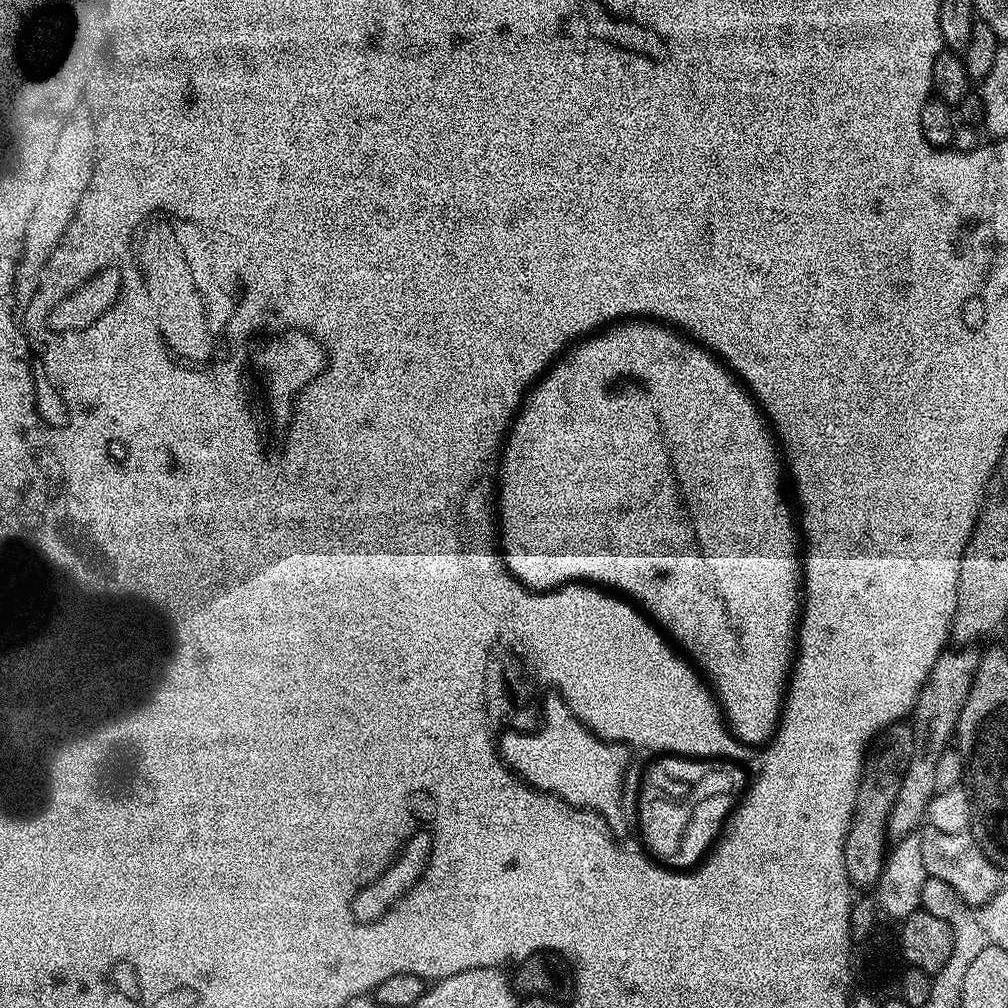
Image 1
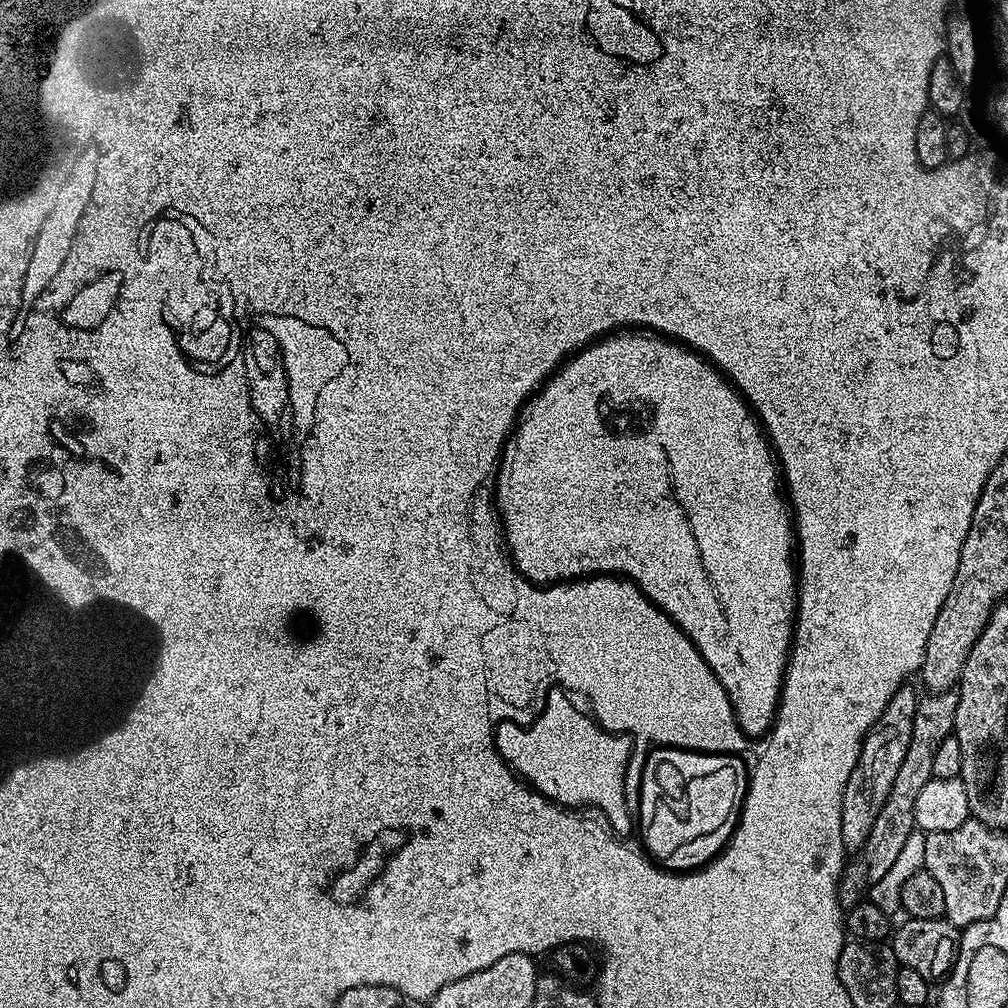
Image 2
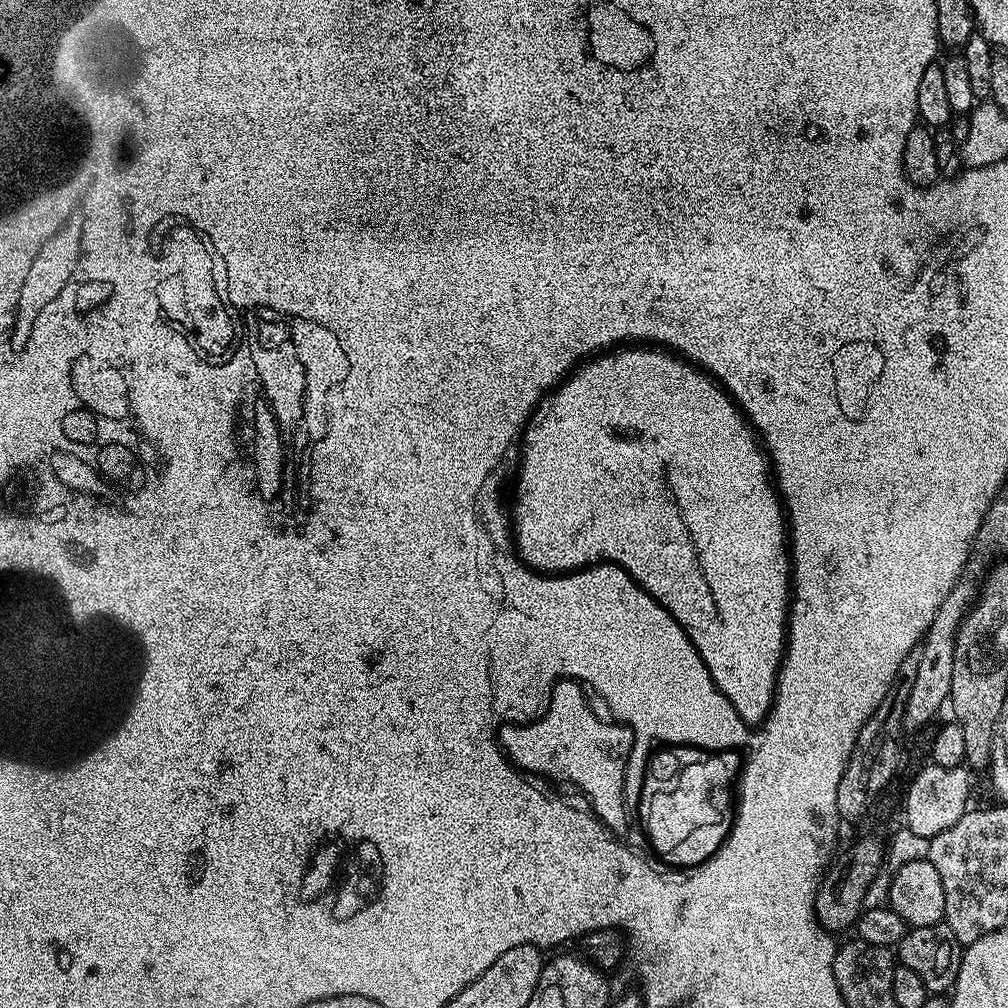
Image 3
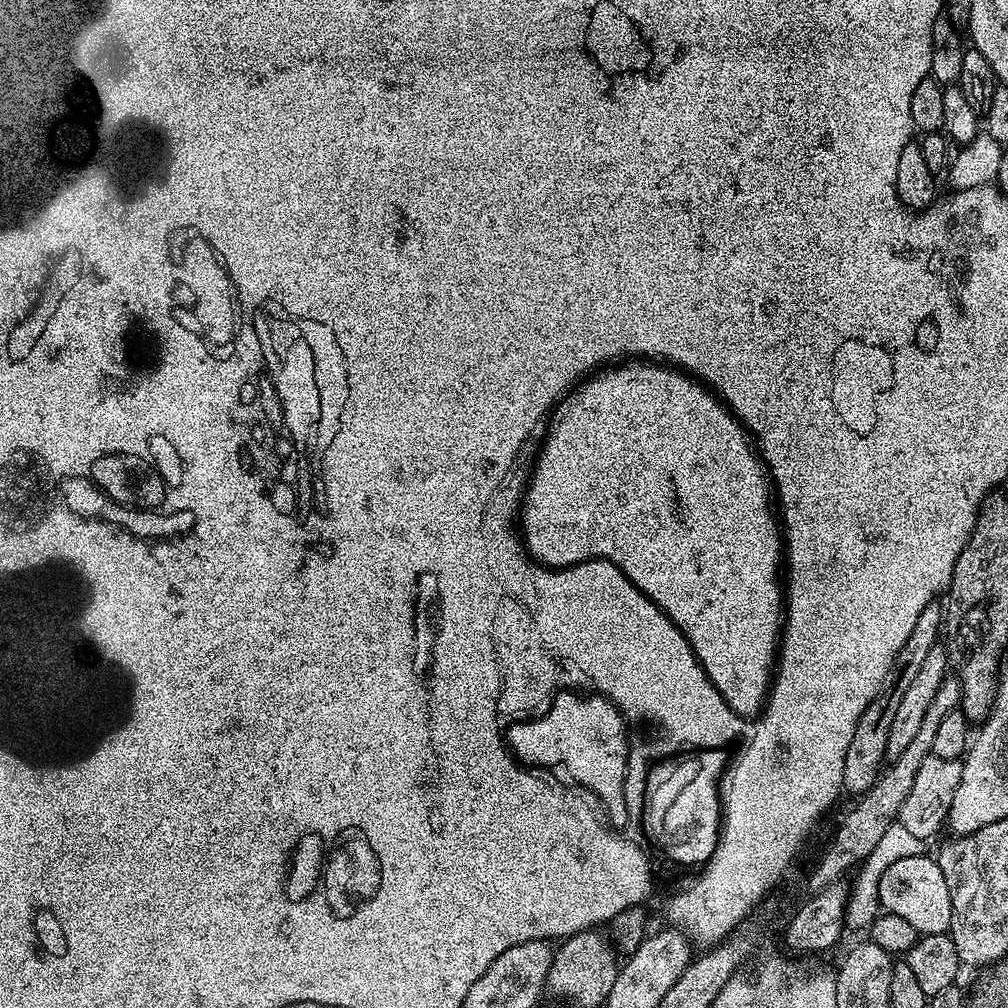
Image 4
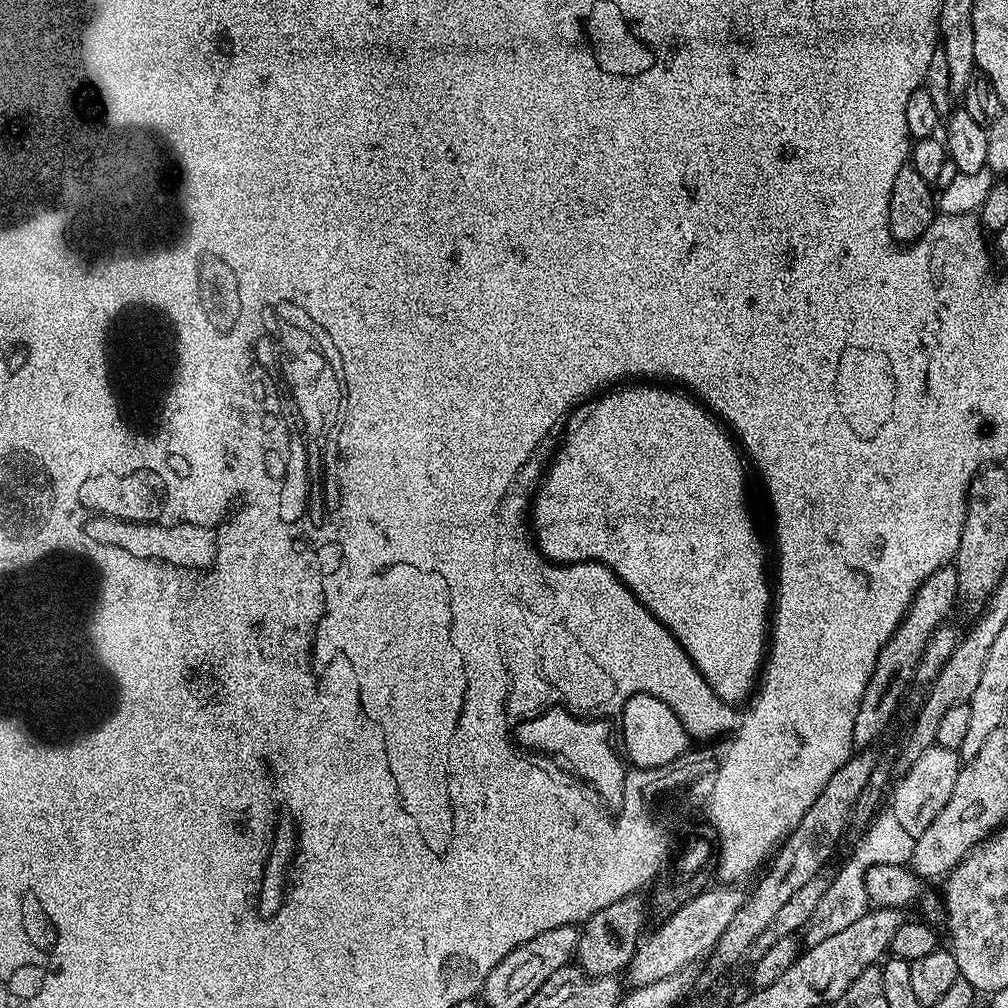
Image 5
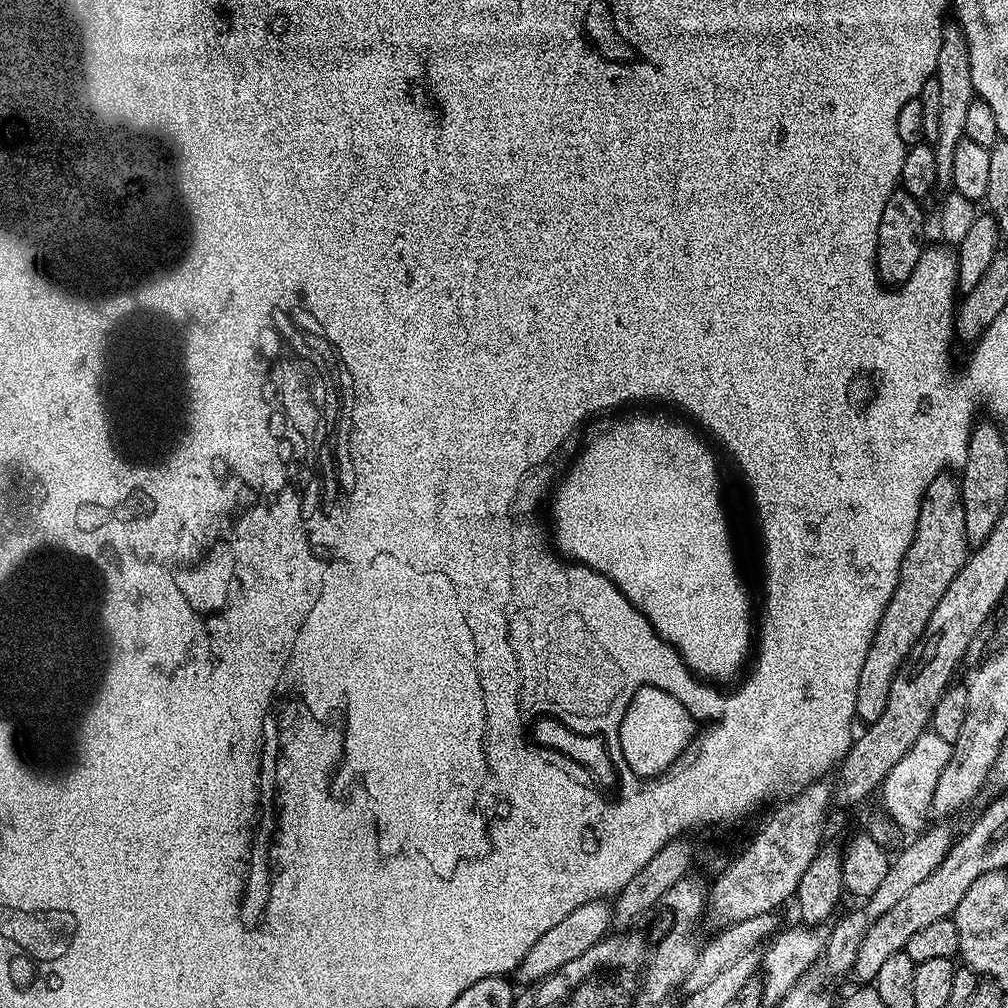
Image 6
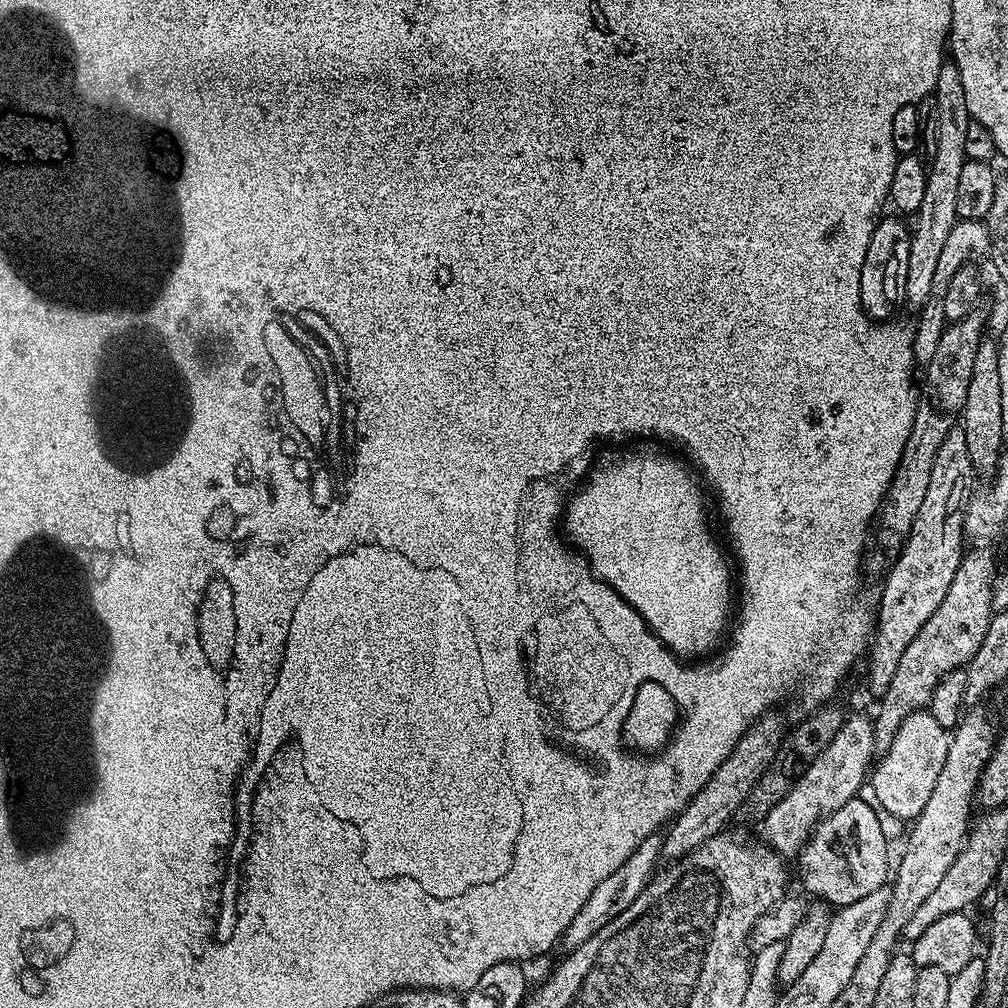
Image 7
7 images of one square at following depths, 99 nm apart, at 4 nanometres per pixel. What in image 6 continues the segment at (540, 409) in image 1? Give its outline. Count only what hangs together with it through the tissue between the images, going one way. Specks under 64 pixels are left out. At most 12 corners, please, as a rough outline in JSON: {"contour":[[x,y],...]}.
{"contour":[[597,419],[550,536],[684,661],[750,652],[713,445]]}

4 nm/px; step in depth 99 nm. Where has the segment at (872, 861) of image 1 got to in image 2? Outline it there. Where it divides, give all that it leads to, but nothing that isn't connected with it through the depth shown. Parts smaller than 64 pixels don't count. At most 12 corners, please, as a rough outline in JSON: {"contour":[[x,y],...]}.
{"contour":[[898,689],[864,735],[842,842],[870,838],[910,746],[918,692]]}

